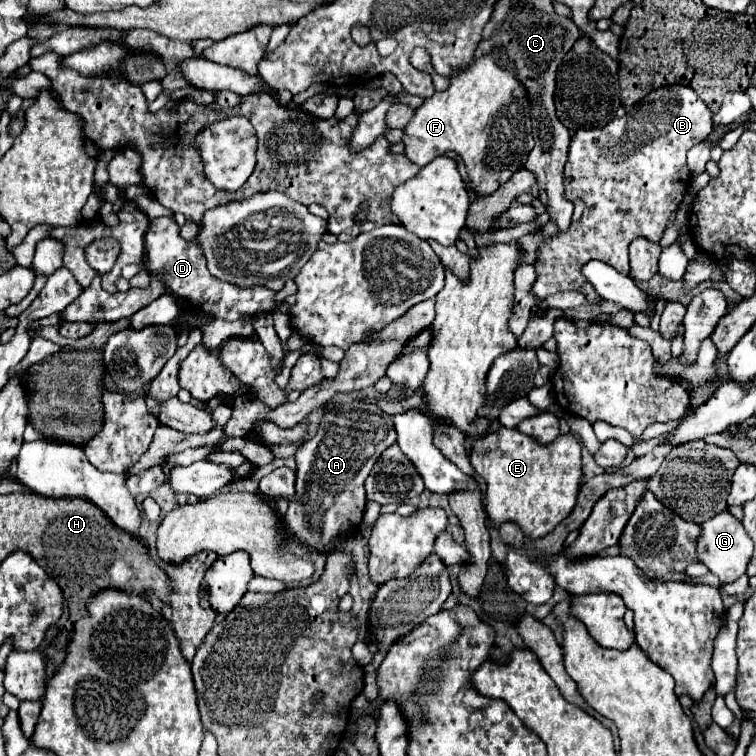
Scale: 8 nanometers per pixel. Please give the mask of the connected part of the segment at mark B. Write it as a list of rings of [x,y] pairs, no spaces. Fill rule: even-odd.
[[[684,85],[648,93],[622,119],[614,119],[602,129],[580,129],[570,141],[568,163],[564,167],[564,195],[568,199],[582,199],[584,213],[566,231],[558,231],[538,245],[532,295],[548,297],[574,289],[586,295],[590,307],[598,307],[604,299],[582,275],[582,267],[590,259],[598,259],[628,275],[628,245],[638,237],[652,243],[662,239],[692,183],[686,153],[710,133],[710,109],[694,89]]]

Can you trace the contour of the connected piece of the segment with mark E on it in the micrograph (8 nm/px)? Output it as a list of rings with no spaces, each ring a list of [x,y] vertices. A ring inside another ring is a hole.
[[[500,427],[474,443],[470,461],[478,477],[486,483],[484,509],[494,529],[510,521],[530,539],[540,539],[564,521],[578,497],[578,479],[582,475],[582,445],[574,435],[560,435],[552,445],[540,445],[518,429]]]

